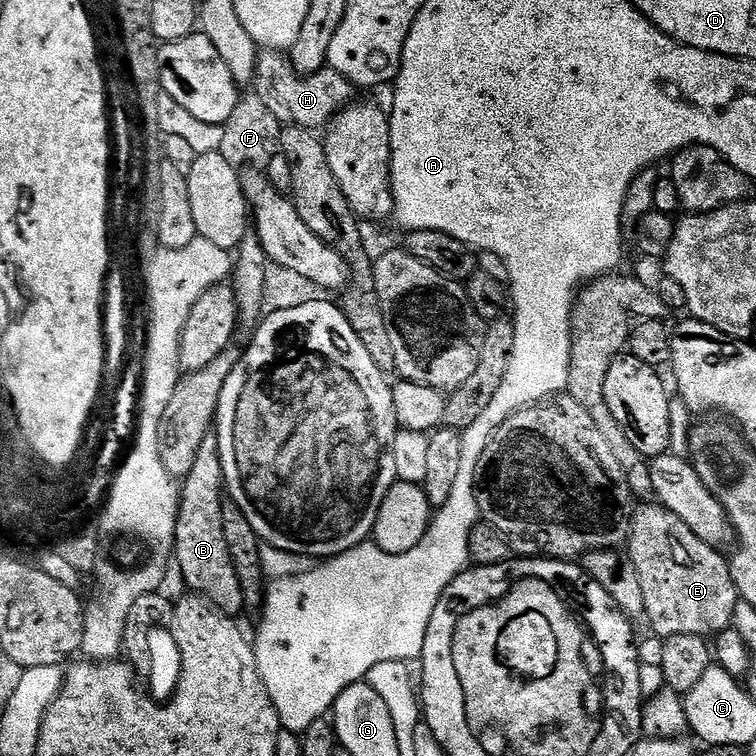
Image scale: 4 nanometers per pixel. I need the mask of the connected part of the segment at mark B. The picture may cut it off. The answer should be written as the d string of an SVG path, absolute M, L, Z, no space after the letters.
M210 434L198 446L198 454L194 458L194 466L190 474L183 477L180 488L180 509L176 515L176 539L174 549L174 562L178 565L185 578L187 587L197 596L204 597L209 604L229 616L239 617L239 612L245 611L242 598L242 586L238 582L238 574L234 571L234 562L230 558L230 550L226 546L226 534L222 532L222 506L225 502L226 485L224 483L224 471L222 470L222 458L218 448L218 438Z

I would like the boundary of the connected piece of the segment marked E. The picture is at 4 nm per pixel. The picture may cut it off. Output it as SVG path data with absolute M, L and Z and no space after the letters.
M659 502L644 504L641 508L639 505L632 518L632 534L628 538L626 551L641 578L647 623L652 623L653 630L660 638L678 634L715 638L733 627L732 619L741 598L732 577L731 563L721 549L702 542L702 538L698 538L698 534L694 534L694 530L690 530L682 518L678 518L678 514Z

